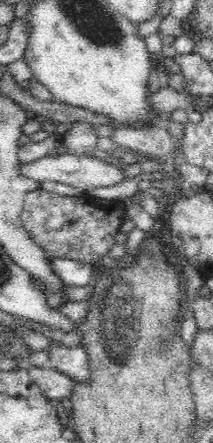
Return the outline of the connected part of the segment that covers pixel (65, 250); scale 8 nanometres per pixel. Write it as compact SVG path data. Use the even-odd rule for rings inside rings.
M39 188L26 194L20 219L27 234L31 235L33 242L37 243L50 256L78 260L92 265L101 256L107 256L109 249L114 244L117 244L116 236L120 234L119 228L126 220L126 216L125 205L119 199L103 200L92 196L85 196L85 194L79 197L61 196Z

